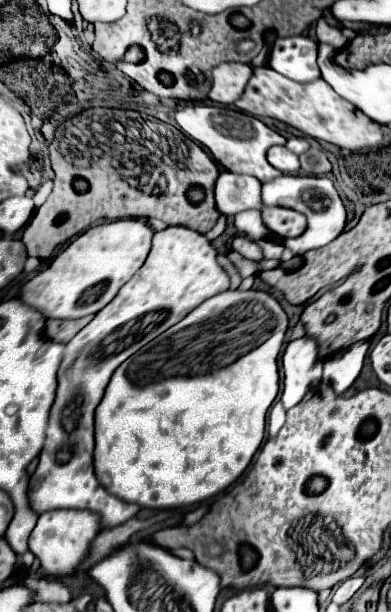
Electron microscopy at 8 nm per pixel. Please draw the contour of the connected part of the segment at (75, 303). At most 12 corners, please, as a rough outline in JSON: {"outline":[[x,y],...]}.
{"outline":[[145,218],[95,224],[17,298],[45,318],[97,314],[143,266]]}

